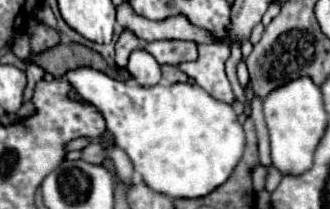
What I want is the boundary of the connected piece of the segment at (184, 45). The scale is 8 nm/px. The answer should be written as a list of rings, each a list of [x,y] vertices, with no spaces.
[[[157,40],[157,42],[147,42],[145,50],[155,56],[155,60],[165,66],[179,66],[183,62],[193,62],[197,60],[197,44],[195,42],[185,42],[185,40]]]

